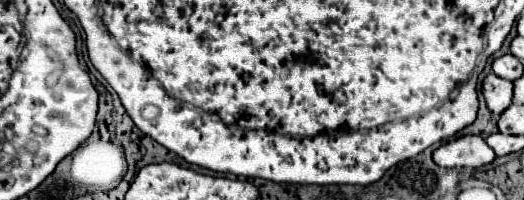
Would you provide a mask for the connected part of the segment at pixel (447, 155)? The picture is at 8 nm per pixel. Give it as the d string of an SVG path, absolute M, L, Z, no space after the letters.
M463 135L457 139L449 139L441 147L433 151L433 161L439 167L463 169L463 167L481 167L495 159L491 147L479 135Z

